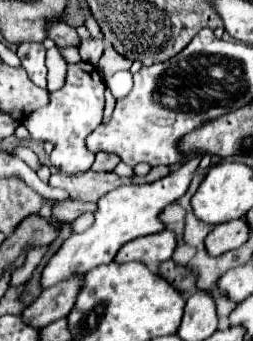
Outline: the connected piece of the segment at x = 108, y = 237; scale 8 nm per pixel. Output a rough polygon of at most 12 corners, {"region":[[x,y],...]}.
{"region":[[201,156],[157,182],[119,186],[45,266],[43,288],[109,264],[165,230]]}

